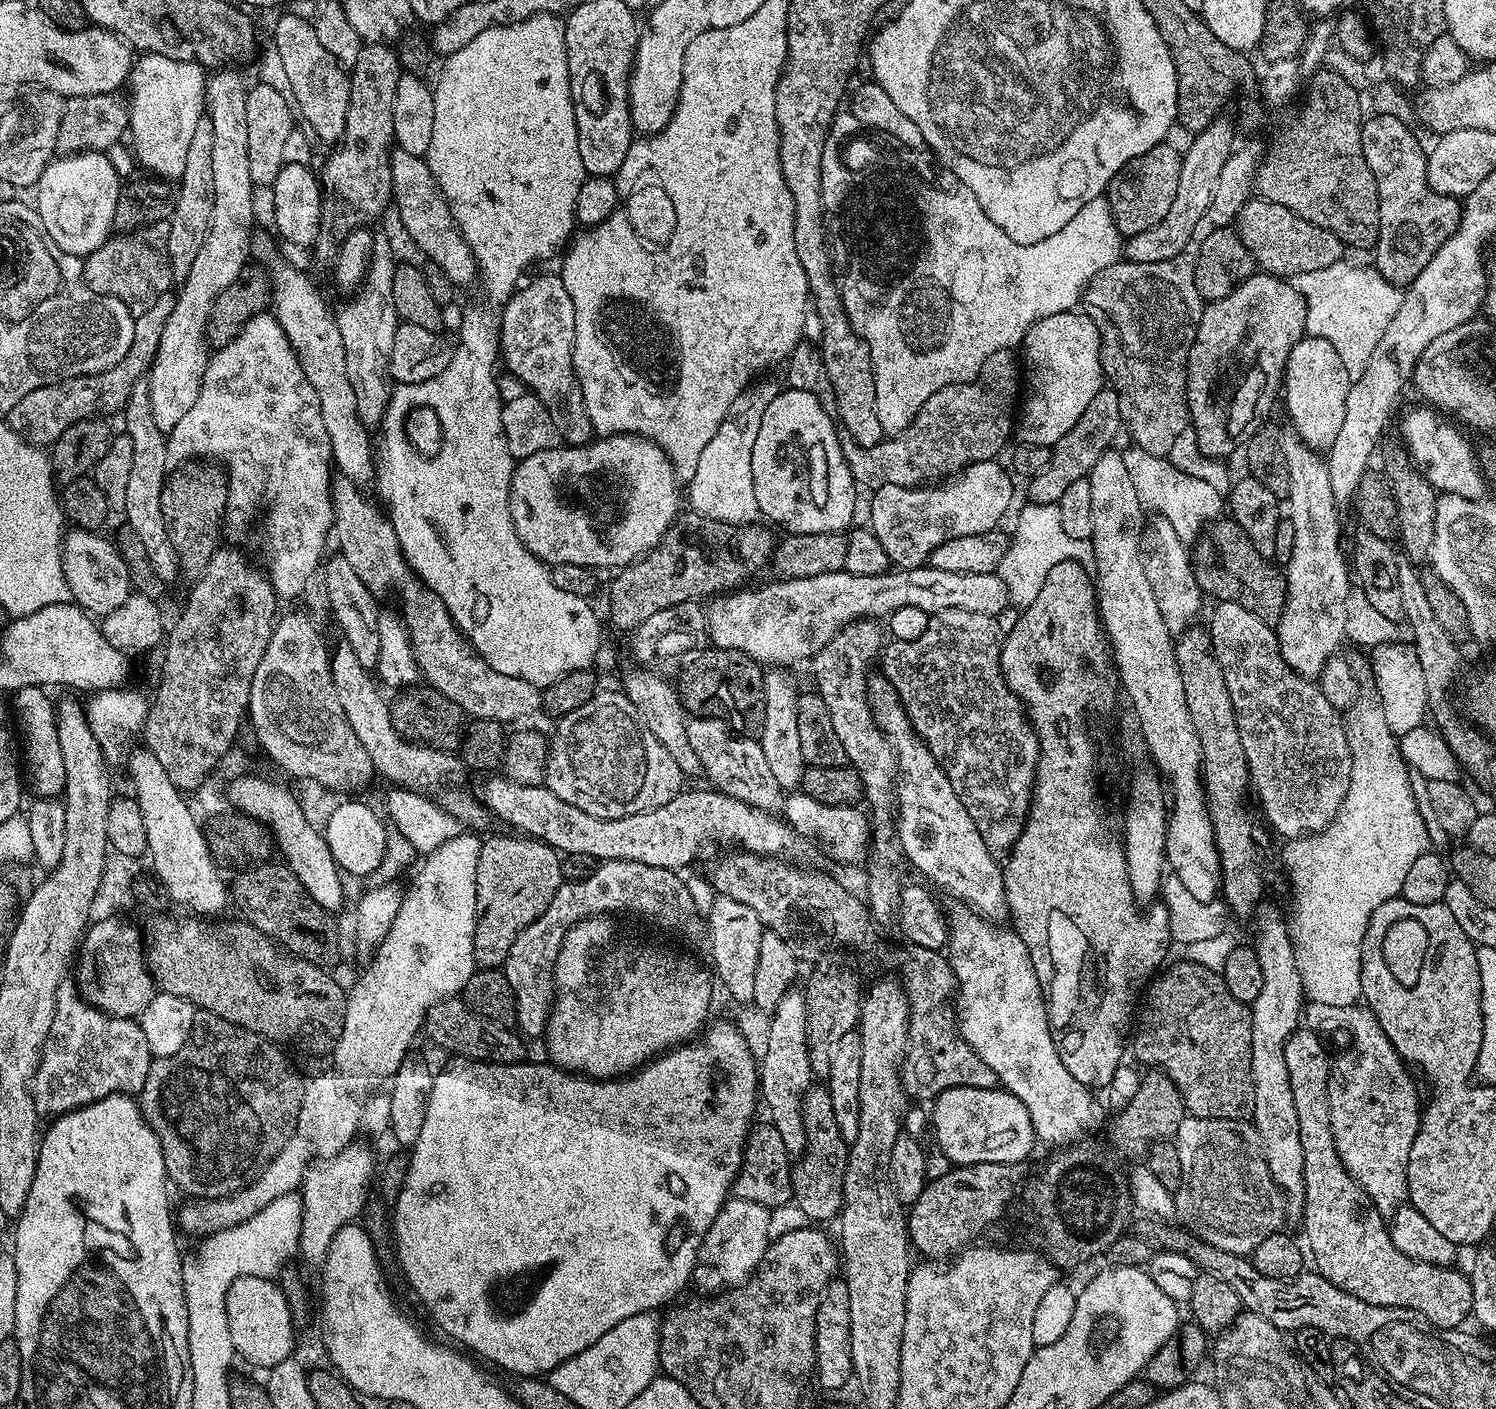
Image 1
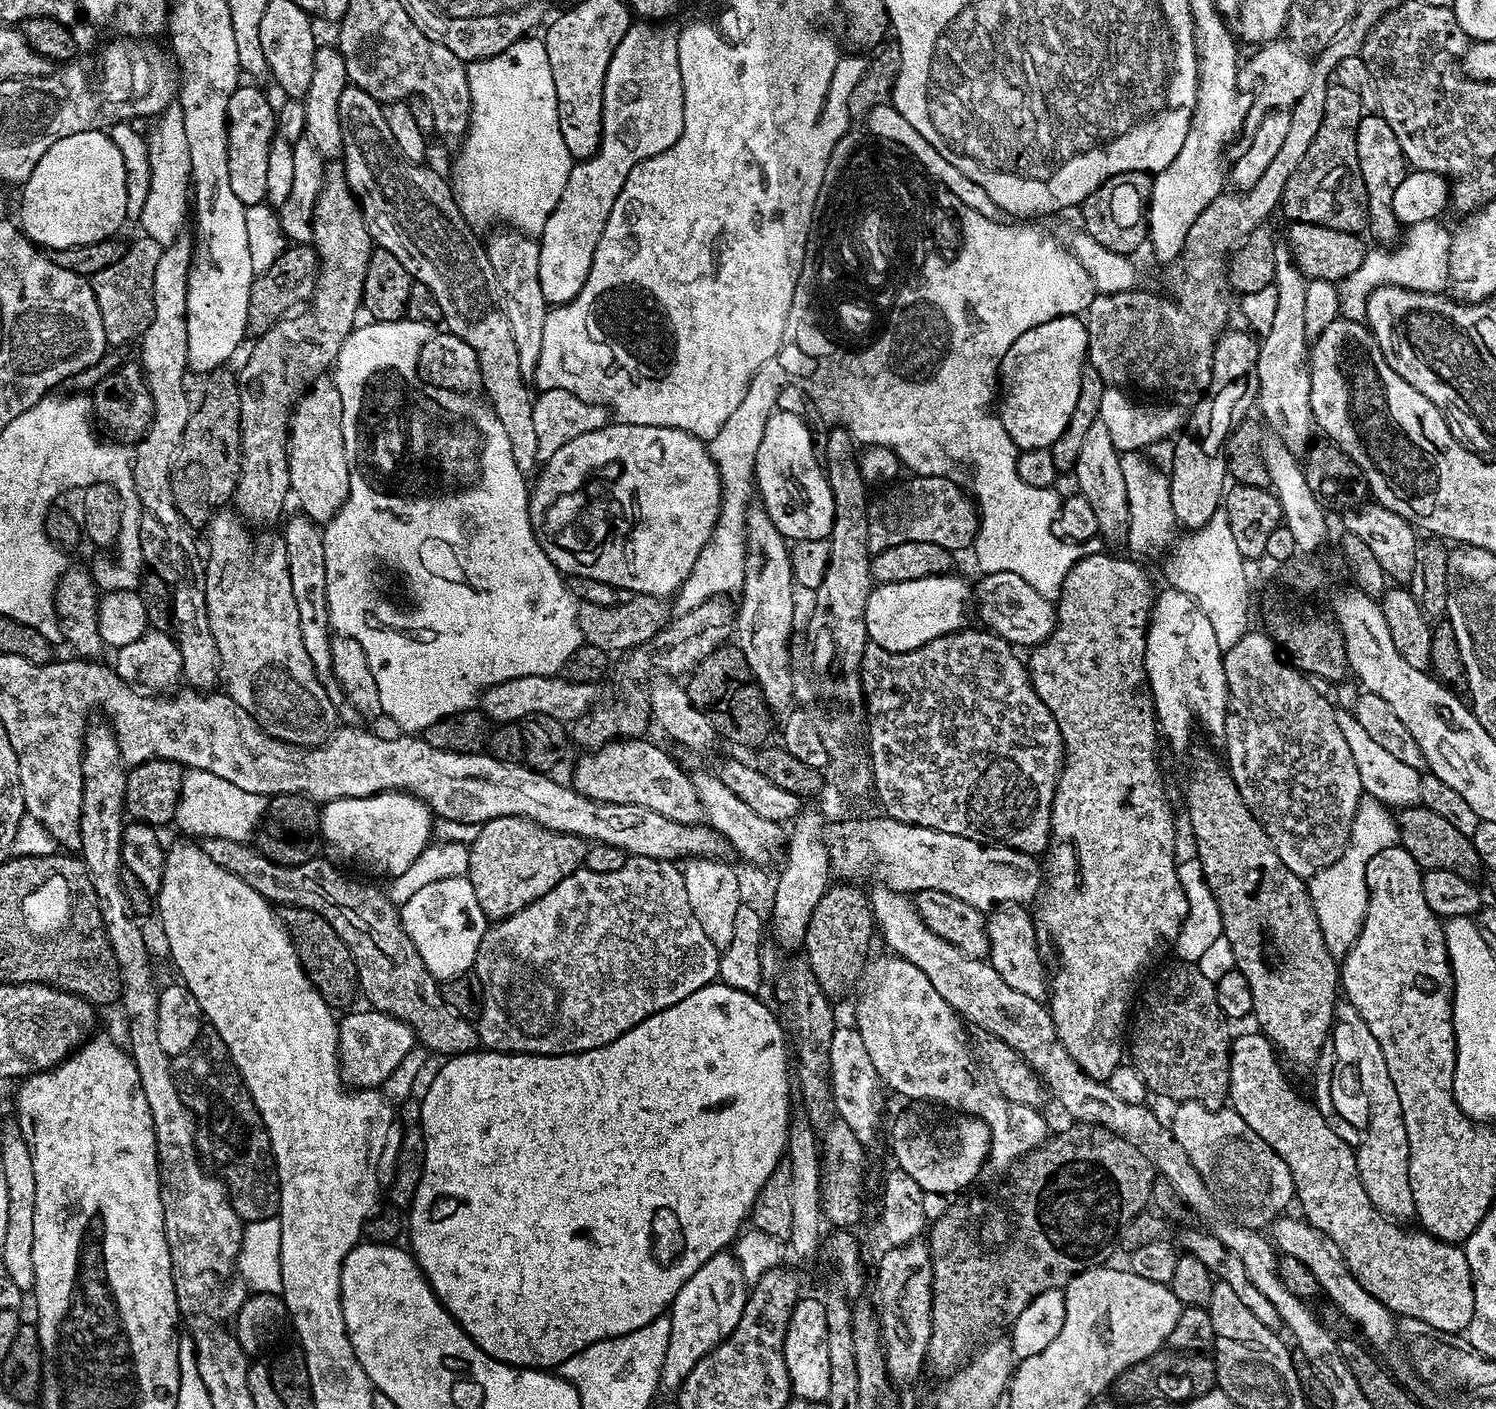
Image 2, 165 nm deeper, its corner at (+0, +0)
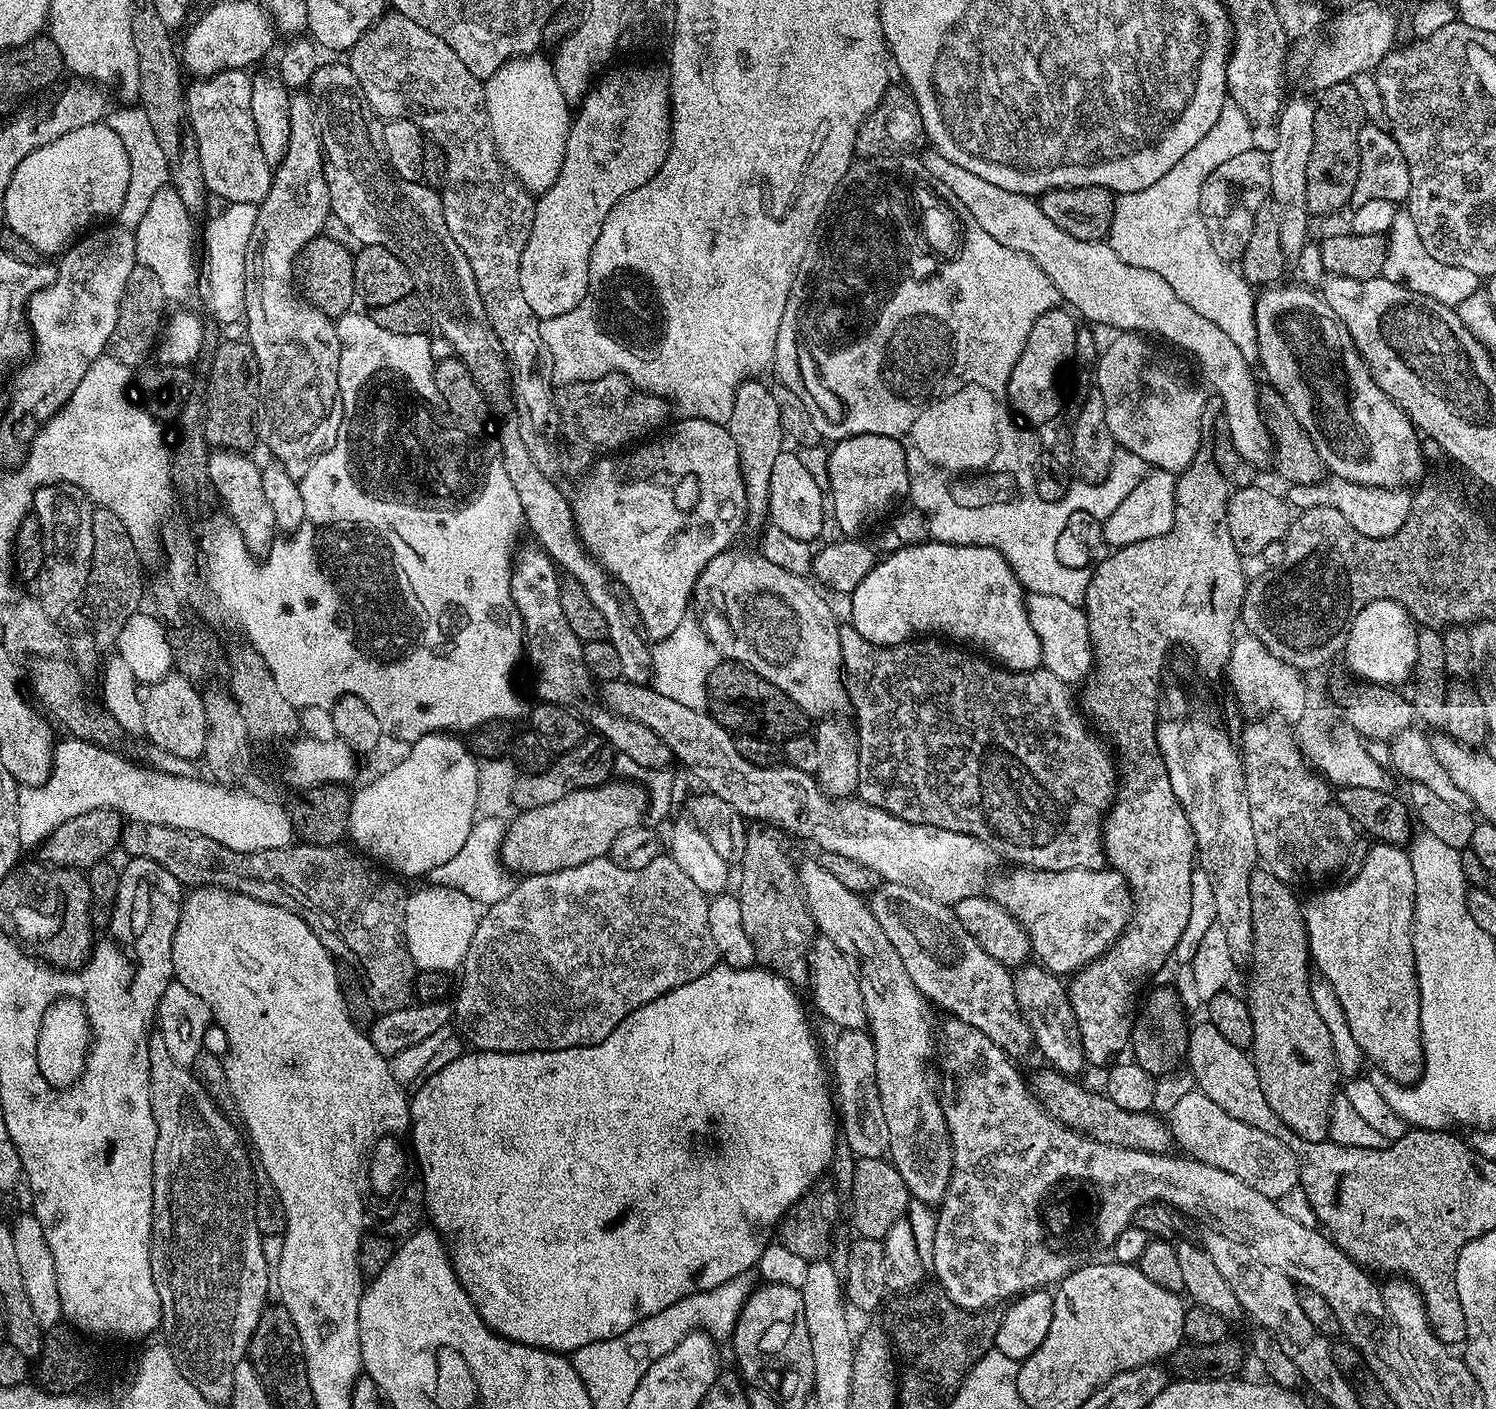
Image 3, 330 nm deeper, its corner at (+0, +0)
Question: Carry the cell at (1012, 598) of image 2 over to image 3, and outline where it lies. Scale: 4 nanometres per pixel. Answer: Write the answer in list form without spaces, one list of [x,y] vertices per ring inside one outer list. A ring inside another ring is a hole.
[[[1037,592],[1027,597],[1026,607],[1030,626],[1034,626],[1034,634],[1038,634],[1038,642],[1042,646],[1041,665],[1069,686],[1076,686],[1079,680],[1087,681],[1094,672],[1094,653],[1087,611],[1079,604],[1062,602],[1062,598]]]

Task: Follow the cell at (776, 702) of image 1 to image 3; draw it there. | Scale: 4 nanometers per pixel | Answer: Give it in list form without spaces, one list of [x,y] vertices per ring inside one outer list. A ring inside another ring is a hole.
[[[749,378],[738,386],[734,410],[730,410],[726,417],[726,427],[734,438],[734,446],[740,459],[742,482],[746,490],[746,524],[749,529],[759,529],[769,519],[770,473],[774,471],[774,458],[778,458],[786,444],[786,437],[780,425],[781,407],[778,396],[776,400],[775,394],[760,381],[760,378]]]

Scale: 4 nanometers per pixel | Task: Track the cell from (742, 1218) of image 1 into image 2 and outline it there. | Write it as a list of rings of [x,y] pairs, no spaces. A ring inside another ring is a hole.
[[[731,1251],[714,1254],[714,1258],[698,1266],[686,1286],[678,1290],[670,1309],[672,1329],[670,1346],[666,1346],[666,1358],[660,1371],[661,1389],[679,1389],[681,1382],[688,1377],[690,1370],[694,1370],[697,1362],[706,1358],[706,1354],[713,1352],[732,1333],[742,1318],[748,1293],[740,1263]]]

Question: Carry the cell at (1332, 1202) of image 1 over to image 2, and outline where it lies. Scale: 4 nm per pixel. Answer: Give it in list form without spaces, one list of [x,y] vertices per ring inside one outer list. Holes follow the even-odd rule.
[[[1259,1030],[1244,1032],[1231,1041],[1230,1047],[1230,1082],[1228,1083],[1228,1100],[1233,1112],[1237,1112],[1290,1166],[1294,1195],[1302,1200],[1303,1219],[1311,1223],[1318,1231],[1322,1231],[1337,1244],[1346,1266],[1354,1274],[1354,1278],[1382,1306],[1386,1306],[1397,1317],[1418,1318],[1434,1330],[1467,1333],[1470,1318],[1474,1314],[1474,1286],[1470,1274],[1470,1262],[1466,1262],[1463,1247],[1448,1244],[1428,1235],[1423,1230],[1407,1232],[1395,1220],[1389,1220],[1366,1198],[1366,1190],[1360,1181],[1356,1153],[1353,1145],[1343,1140],[1335,1132],[1333,1125],[1319,1113],[1315,1103],[1307,1102],[1288,1085],[1284,1072],[1280,1069],[1281,1057],[1272,1043]]]

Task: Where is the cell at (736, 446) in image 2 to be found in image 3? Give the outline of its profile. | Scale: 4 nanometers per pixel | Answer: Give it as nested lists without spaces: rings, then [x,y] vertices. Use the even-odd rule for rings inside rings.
[[[685,618],[664,640],[655,641],[652,648],[651,687],[666,698],[674,698],[681,706],[690,706],[690,710],[704,710],[708,707],[708,679],[718,663],[718,653],[712,647],[707,634],[703,632],[695,619]]]

